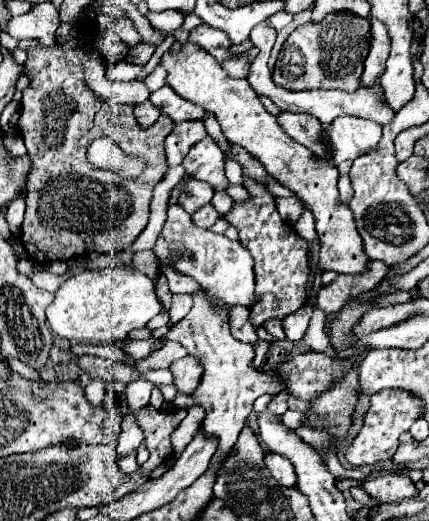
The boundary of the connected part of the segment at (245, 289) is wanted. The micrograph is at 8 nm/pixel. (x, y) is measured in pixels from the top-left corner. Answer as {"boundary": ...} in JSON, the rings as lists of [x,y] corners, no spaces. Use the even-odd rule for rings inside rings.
{"boundary":[[[171,205],[167,211],[167,221],[157,237],[153,253],[159,265],[173,265],[179,273],[185,273],[201,283],[201,287],[225,301],[227,305],[245,305],[251,307],[255,301],[255,275],[253,275],[253,257],[239,243],[231,241],[225,235],[217,235],[211,229],[201,229],[193,225],[193,219],[181,205]]]}

